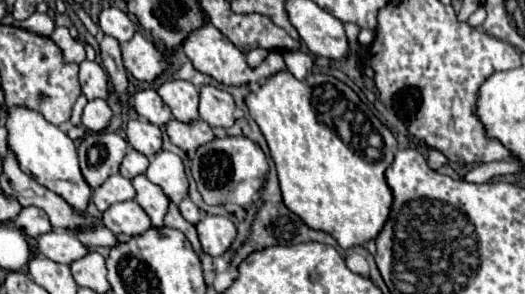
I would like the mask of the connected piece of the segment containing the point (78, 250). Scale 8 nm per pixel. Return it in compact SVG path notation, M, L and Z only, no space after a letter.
M60 230L48 232L38 238L38 252L54 262L72 264L88 254L88 248L78 240L76 234Z

